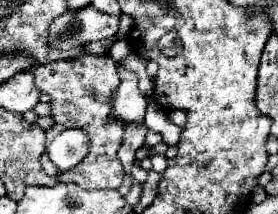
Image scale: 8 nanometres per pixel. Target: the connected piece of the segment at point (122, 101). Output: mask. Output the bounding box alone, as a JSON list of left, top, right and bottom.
[112,64,148,126]

